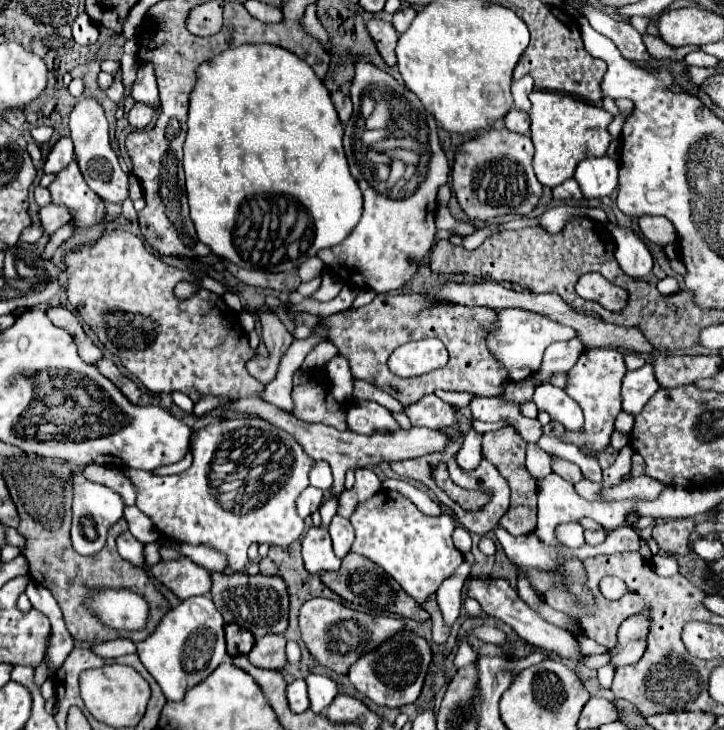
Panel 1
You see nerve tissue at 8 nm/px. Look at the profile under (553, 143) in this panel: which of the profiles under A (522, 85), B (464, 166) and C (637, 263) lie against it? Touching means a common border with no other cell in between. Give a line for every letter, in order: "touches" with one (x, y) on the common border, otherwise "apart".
A: touches (530, 101)
B: touches (532, 161)
C: apart

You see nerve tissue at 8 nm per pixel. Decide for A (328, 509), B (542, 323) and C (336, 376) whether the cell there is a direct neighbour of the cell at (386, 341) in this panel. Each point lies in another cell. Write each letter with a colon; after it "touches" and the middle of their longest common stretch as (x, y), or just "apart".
A: apart
B: touches (493, 352)
C: touches (348, 363)

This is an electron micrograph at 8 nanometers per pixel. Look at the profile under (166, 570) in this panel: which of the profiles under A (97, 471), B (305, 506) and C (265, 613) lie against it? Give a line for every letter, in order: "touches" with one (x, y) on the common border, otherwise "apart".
A: apart
B: apart
C: touches (211, 582)

